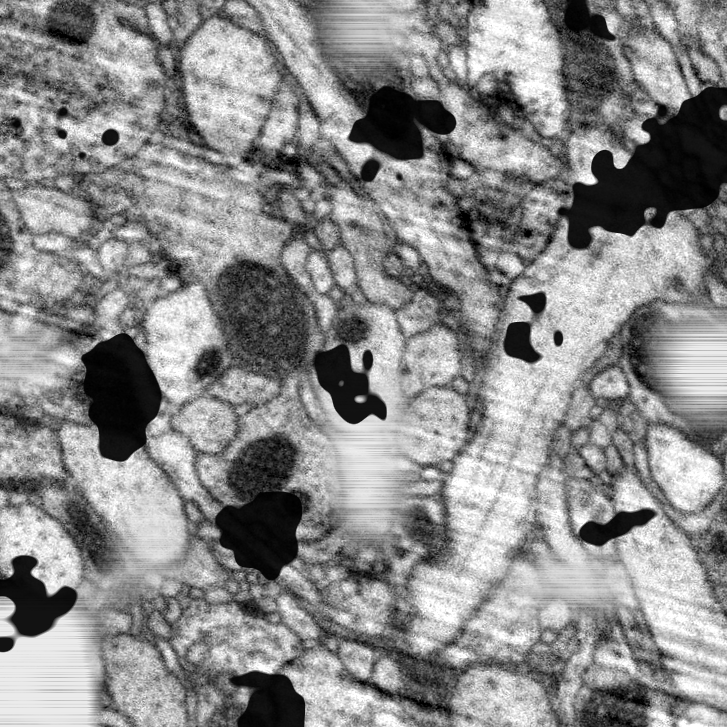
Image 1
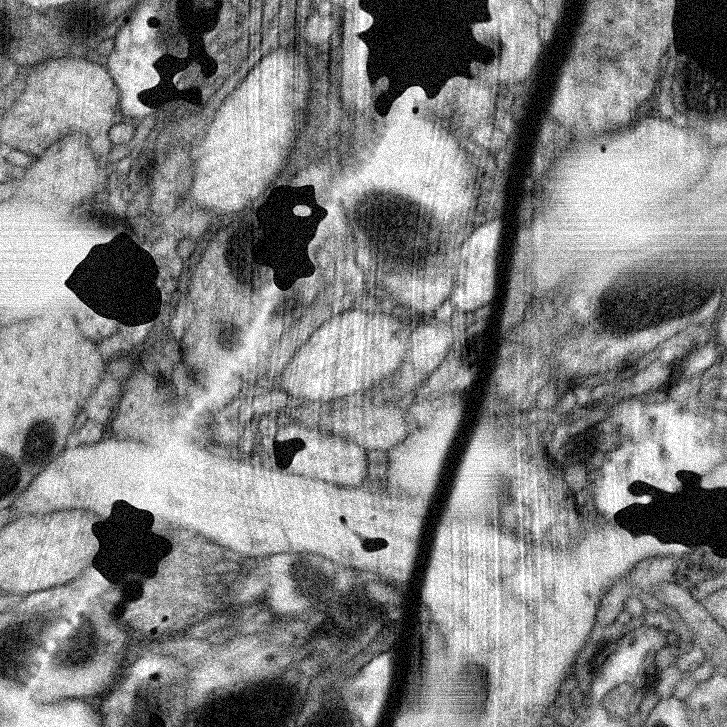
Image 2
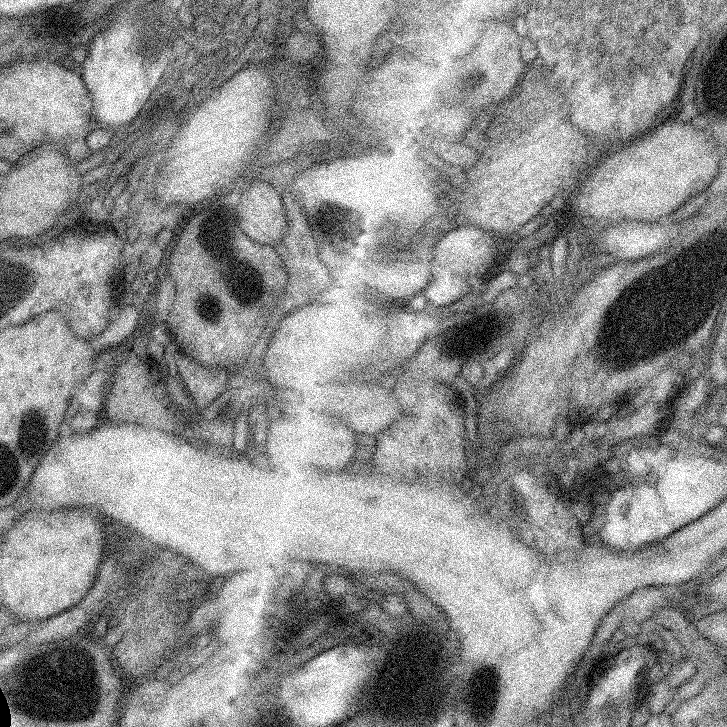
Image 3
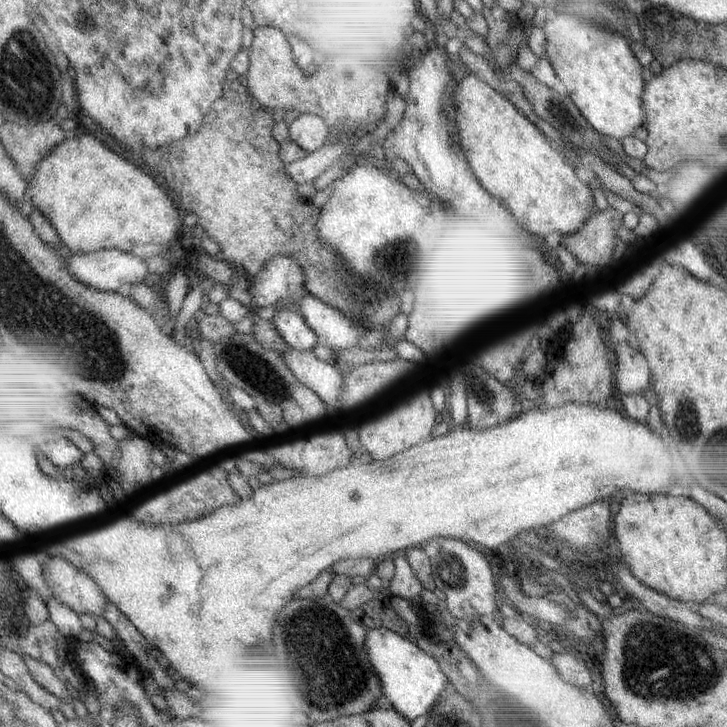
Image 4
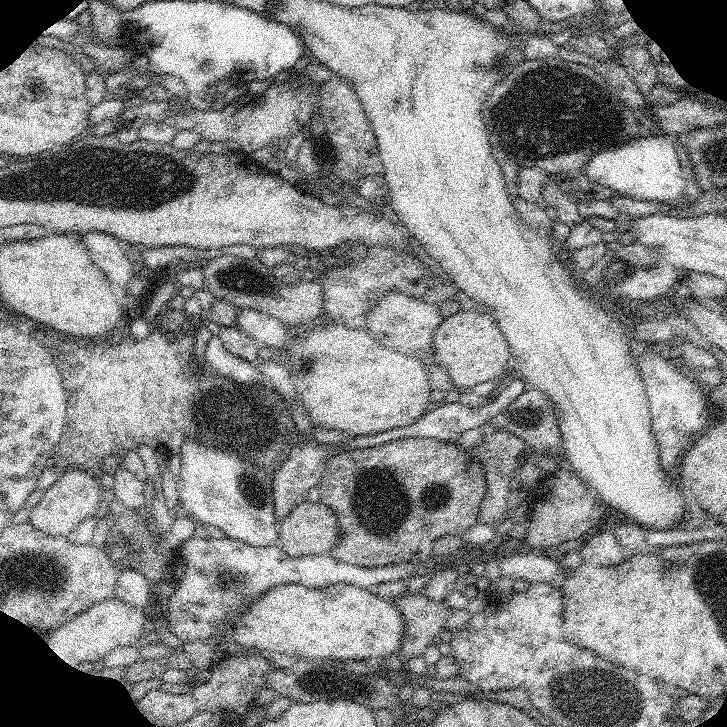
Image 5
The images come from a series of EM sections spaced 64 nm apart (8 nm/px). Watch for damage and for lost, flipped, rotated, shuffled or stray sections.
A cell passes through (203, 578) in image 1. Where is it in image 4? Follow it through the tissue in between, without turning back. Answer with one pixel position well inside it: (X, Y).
(595, 242)

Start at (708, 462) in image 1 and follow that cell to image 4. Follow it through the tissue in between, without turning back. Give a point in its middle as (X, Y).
(409, 678)

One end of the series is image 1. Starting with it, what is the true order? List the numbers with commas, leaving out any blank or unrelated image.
1, 5, 4, 3, 2

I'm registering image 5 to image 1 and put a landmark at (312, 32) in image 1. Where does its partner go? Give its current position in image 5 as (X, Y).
(70, 199)

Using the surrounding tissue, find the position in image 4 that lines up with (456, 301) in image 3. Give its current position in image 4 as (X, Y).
(283, 340)

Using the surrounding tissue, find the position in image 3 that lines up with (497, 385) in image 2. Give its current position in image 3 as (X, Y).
(521, 406)

